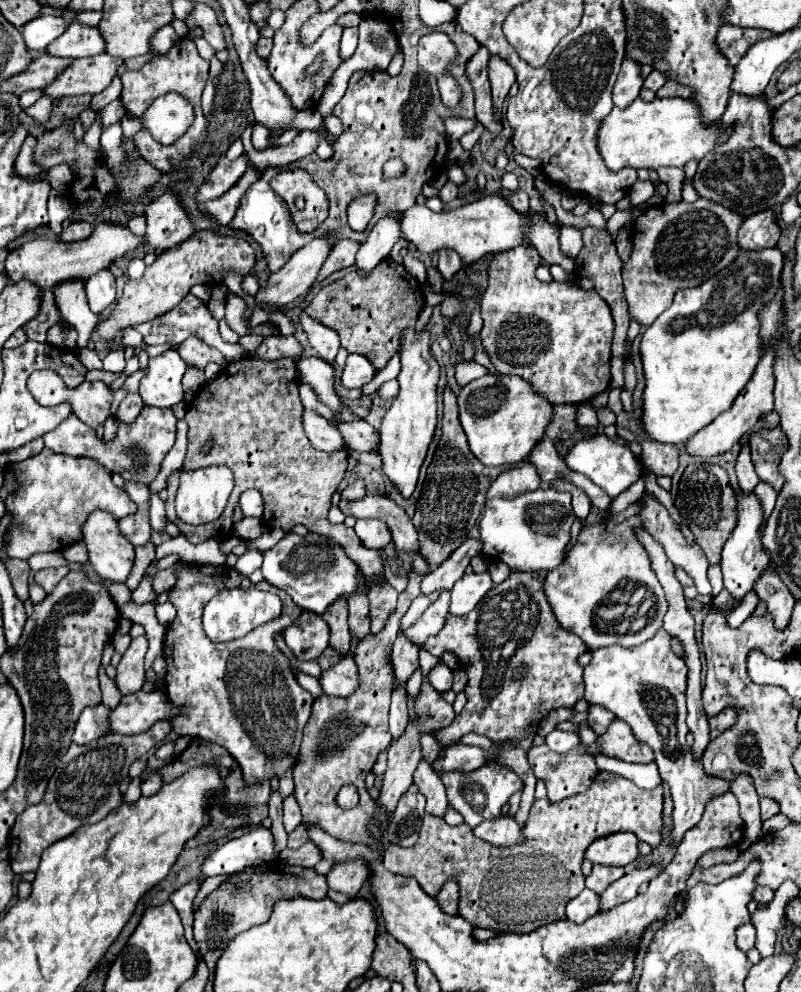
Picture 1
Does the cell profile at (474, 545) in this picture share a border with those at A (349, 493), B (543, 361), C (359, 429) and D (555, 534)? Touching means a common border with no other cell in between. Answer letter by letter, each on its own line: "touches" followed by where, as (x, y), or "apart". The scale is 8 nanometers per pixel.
A: apart
B: apart
C: apart
D: touches (481, 544)

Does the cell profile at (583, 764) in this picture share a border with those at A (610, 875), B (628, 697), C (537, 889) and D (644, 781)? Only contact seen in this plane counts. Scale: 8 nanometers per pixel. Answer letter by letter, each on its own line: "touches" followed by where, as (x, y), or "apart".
A: apart
B: apart
C: touches (574, 794)
D: touches (595, 763)

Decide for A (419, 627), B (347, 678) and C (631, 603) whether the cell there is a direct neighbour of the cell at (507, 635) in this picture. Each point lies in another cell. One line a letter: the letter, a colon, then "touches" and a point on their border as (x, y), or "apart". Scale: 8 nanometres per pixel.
A: touches (437, 633)
B: apart
C: touches (556, 616)

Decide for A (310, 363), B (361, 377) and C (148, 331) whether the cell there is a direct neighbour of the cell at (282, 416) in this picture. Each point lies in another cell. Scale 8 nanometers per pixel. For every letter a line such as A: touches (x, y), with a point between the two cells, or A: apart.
A: touches (296, 374)
B: apart
C: touches (238, 360)

